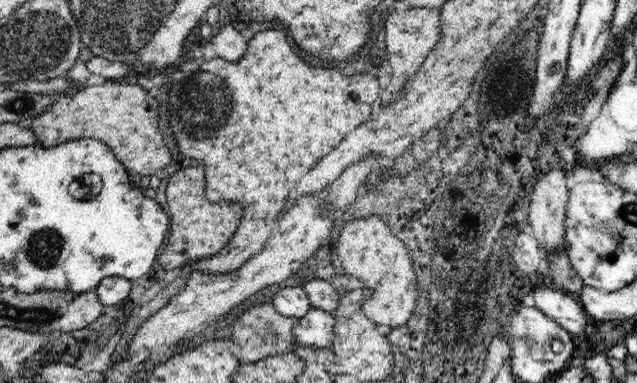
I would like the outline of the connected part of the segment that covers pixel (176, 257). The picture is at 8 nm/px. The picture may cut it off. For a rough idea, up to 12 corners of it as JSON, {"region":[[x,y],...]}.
{"region":[[204,168],[169,178],[166,271],[231,241],[242,208],[208,202]]}

